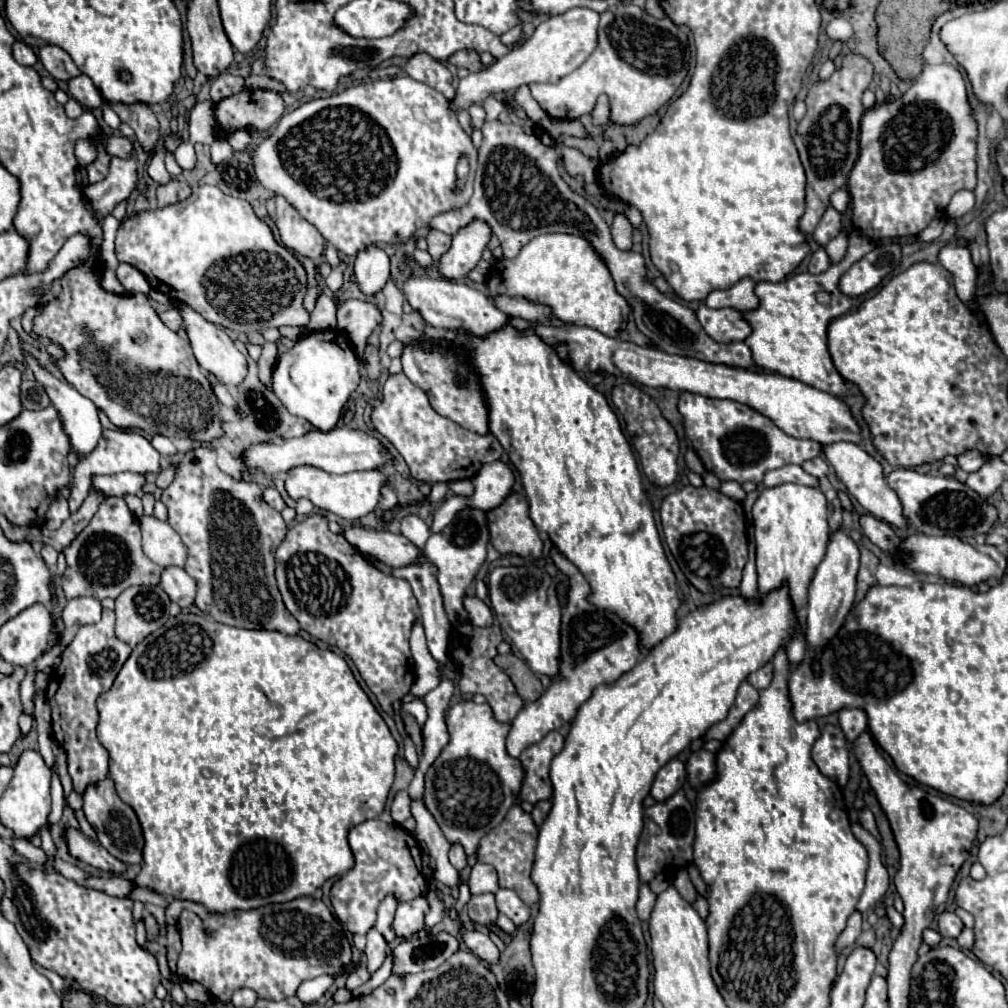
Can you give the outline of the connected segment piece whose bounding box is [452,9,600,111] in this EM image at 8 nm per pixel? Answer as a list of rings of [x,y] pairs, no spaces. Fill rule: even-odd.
[[[570,9],[562,15],[546,19],[536,27],[524,45],[498,59],[486,71],[470,73],[468,77],[460,79],[452,107],[456,111],[468,109],[472,103],[482,103],[492,93],[516,91],[524,83],[556,83],[592,55],[598,45],[598,21],[600,13],[592,9]]]

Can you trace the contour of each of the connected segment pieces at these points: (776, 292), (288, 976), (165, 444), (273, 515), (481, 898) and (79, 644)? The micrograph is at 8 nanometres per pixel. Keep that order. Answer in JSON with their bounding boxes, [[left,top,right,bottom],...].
[[744,229,874,397],[178,897,352,1001],[152,435,176,455],[160,445,300,635],[468,893,498,925],[46,609,132,795]]

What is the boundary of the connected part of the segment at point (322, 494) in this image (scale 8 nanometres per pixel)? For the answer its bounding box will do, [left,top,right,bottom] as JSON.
[286,467,390,521]

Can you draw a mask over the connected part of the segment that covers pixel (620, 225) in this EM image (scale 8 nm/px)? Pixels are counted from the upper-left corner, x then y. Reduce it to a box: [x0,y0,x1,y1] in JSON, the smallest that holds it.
[610,213,632,251]

